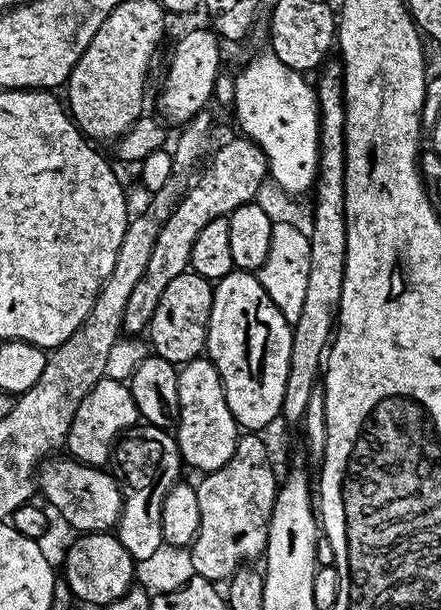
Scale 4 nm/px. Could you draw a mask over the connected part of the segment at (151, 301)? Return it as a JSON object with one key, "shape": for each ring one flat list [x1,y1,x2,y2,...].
{"shape":[[236,135,210,161,210,166,198,177,194,186,183,192,174,210,162,224,156,235,156,243,152,247,152,255,148,255,148,267,144,267,144,275,140,275,132,296,128,298,128,307,124,311,122,331,126,335,142,335,149,330,150,320,156,311,164,291,176,275,190,269,192,243,196,243,196,235,212,223,217,217,229,217,236,207,255,200,258,189,267,180,268,170,264,151,249,137]]}

